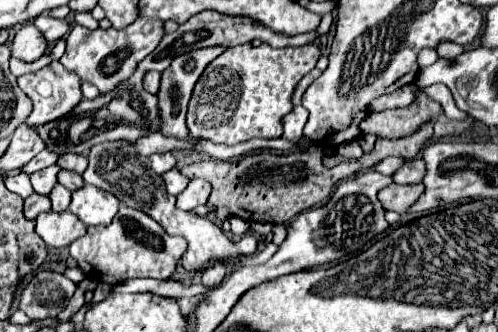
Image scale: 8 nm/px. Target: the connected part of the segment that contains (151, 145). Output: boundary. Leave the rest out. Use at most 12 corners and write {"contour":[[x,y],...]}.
{"contour":[[148,133],[132,141],[144,157],[172,149],[188,149],[188,143]]}

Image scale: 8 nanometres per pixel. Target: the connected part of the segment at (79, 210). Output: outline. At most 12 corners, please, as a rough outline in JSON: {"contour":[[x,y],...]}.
{"contour":[[94,185],[72,193],[68,211],[86,225],[108,225],[118,199]]}

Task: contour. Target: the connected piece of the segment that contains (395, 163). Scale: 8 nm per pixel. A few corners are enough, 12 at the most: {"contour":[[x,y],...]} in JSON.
{"contour":[[398,157],[374,165],[382,175],[394,175],[406,161]]}

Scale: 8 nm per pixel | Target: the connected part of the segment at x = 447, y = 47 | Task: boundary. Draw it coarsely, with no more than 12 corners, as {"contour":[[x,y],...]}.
{"contour":[[440,41],[436,51],[440,57],[460,55],[464,47],[452,41]]}

